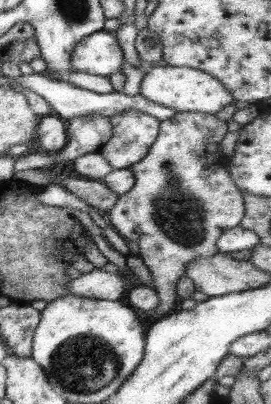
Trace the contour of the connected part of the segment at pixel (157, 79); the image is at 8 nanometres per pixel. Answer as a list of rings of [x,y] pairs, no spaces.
[[[152,65],[140,80],[139,94],[178,112],[202,112],[215,114],[222,107],[234,102],[222,84],[211,75],[189,67]]]

